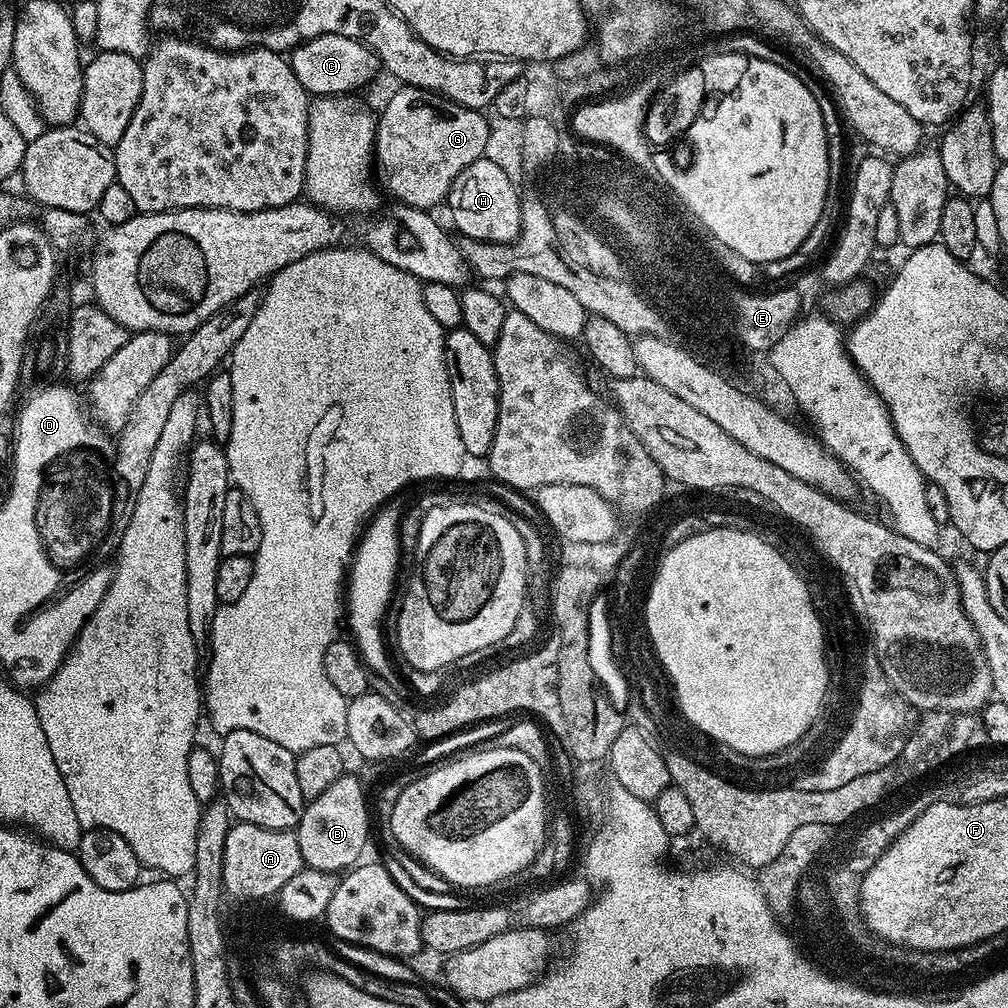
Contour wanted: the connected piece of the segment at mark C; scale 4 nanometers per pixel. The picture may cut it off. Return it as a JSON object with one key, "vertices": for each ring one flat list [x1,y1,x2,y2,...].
{"vertices":[[322,34,318,38,310,38,292,49,290,63,294,78,302,82,302,86,312,98,352,94,355,88,370,83,376,72,381,71,379,58,361,40,346,38,342,34]]}

